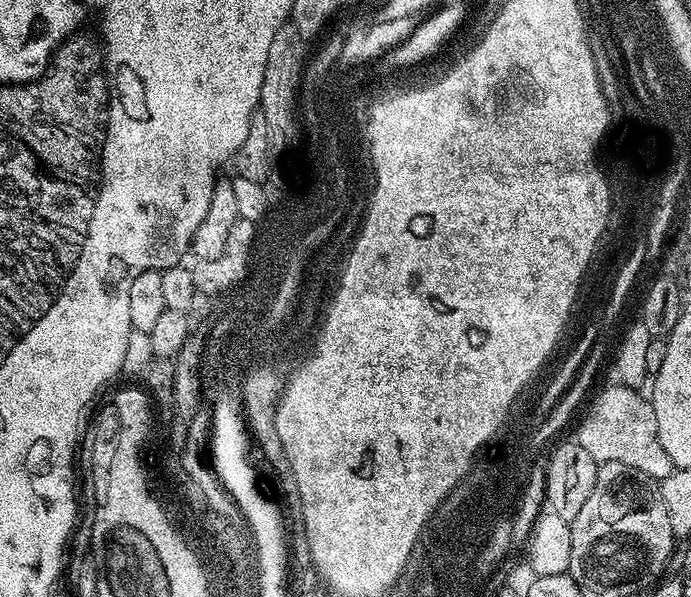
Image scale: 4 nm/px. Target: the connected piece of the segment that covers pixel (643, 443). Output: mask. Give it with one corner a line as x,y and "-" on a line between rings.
613,382
609,388
602,389
596,397
594,396
591,397
592,405
591,400
587,405
588,413
579,417
580,429
574,436
575,443
580,444
582,450
586,450
586,454
590,454
590,458
596,460
597,465
622,462
622,466
634,466
634,470
642,470
642,474
646,474
651,480
659,482
666,479
673,466
666,450
662,450
662,442
658,442
658,418
654,418
651,399
643,391
628,388
619,382

